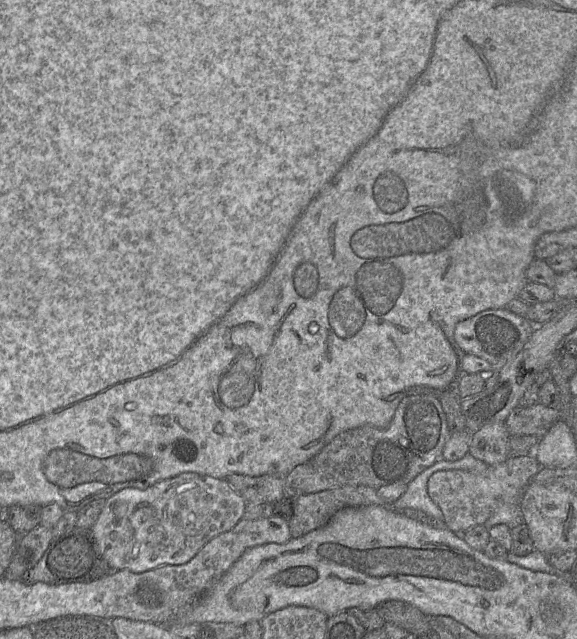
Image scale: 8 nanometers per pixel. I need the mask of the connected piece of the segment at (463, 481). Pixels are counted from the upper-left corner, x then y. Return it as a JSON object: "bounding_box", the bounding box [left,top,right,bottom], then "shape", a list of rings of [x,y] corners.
{"bounding_box":[427,455,540,532],"shape":[[[510,455],[504,462],[488,465],[483,473],[464,470],[440,470],[433,473],[427,484],[430,498],[443,513],[448,529],[453,532],[466,531],[483,524],[501,503],[519,504],[523,490],[540,470],[533,455]]]}

